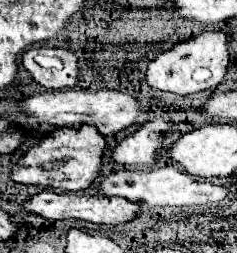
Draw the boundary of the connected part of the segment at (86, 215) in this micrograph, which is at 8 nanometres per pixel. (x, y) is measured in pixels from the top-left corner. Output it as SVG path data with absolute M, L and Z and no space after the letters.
M41 191L39 195L33 195L25 203L25 211L31 211L35 215L41 215L45 219L57 221L57 219L83 219L91 223L105 223L105 225L119 225L127 223L137 213L143 211L143 205L127 201L123 197L107 197L107 195L67 195L67 193L57 193L57 191Z

